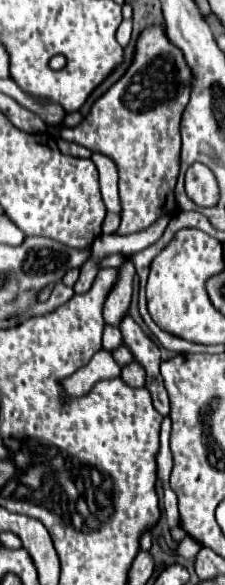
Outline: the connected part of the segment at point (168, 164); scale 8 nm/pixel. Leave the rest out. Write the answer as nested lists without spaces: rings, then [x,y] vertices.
[[[151,25],[141,31],[125,75],[93,103],[91,113],[77,127],[61,129],[61,139],[99,151],[117,163],[123,205],[119,235],[143,231],[157,219],[177,213],[175,183],[180,172],[180,124],[189,95],[191,69],[181,49],[169,41],[161,25]]]

